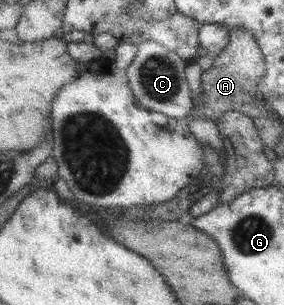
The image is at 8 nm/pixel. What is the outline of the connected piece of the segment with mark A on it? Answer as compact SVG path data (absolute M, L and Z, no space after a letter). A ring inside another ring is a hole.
M242 28L229 30L229 42L212 58L209 69L202 71L199 93L201 102L197 106L193 103L190 112L195 111L200 117L209 119L215 124L217 119L227 112L237 112L251 119L258 116L258 111L254 111L252 95L257 94L258 82L265 74L265 61L252 33Z

